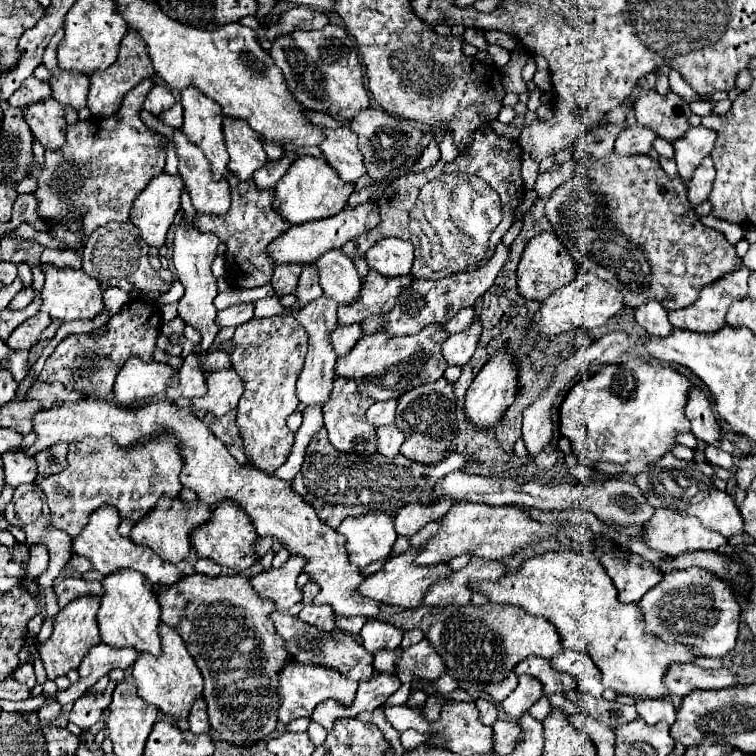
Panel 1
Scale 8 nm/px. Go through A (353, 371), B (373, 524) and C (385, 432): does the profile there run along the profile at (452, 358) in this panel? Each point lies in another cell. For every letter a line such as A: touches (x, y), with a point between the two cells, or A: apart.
A: touches (441, 351)
B: apart
C: apart

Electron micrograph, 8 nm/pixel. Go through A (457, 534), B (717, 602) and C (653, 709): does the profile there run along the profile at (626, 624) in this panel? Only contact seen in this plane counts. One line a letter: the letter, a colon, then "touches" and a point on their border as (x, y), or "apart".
A: touches (546, 537)
B: touches (658, 636)
C: touches (651, 697)

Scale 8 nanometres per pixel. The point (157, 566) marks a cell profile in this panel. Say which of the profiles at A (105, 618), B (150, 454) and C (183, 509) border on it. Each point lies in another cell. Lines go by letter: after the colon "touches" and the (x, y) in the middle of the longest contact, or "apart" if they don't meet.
A: touches (128, 569)
B: touches (94, 511)
C: touches (156, 554)

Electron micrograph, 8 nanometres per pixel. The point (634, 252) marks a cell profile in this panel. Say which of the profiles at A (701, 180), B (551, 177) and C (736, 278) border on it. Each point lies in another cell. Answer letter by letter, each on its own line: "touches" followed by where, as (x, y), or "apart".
A: touches (687, 197)
B: touches (564, 182)
C: touches (702, 288)

